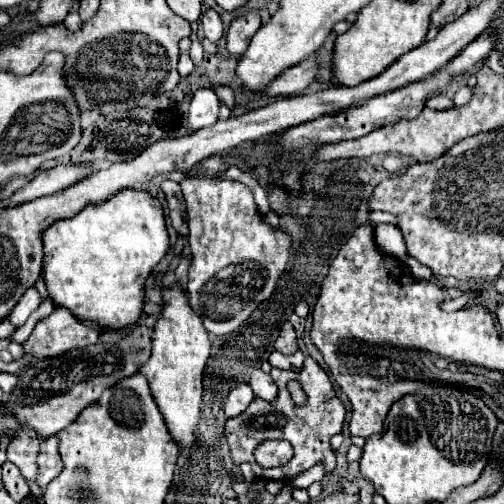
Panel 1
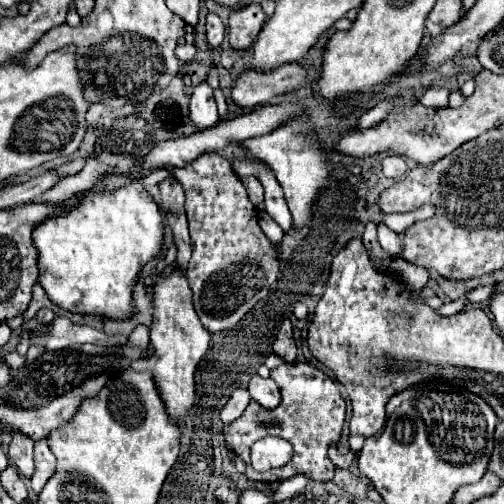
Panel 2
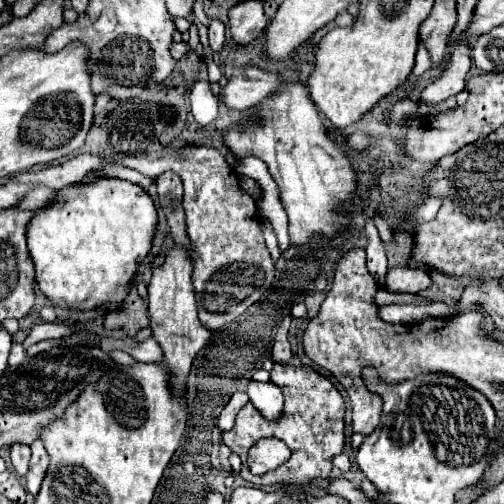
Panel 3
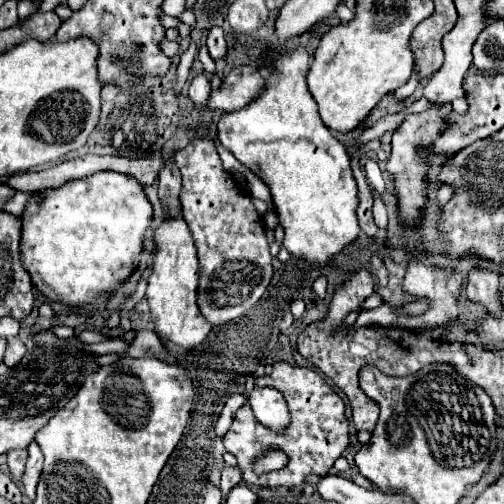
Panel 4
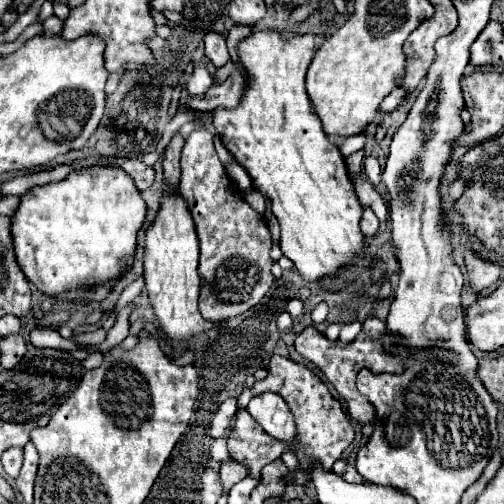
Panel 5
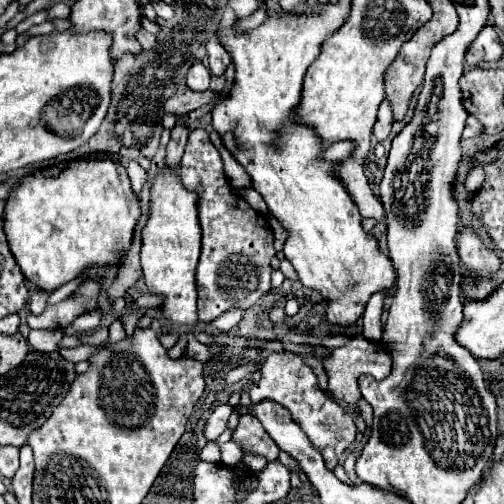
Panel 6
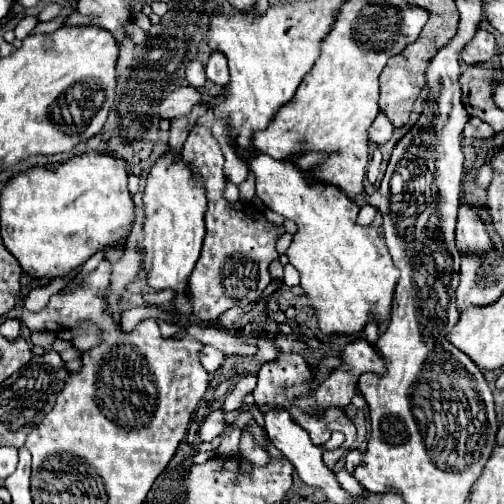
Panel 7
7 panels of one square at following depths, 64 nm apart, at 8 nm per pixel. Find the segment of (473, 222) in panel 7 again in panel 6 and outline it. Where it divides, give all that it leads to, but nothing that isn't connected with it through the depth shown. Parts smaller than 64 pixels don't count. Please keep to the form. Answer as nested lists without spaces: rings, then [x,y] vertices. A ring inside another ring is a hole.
[[[464,226],[458,232],[456,238],[456,248],[460,254],[462,264],[472,270],[472,272],[480,272],[480,274],[496,274],[500,268],[500,258],[494,252],[494,248],[490,248],[488,244],[484,244],[478,236],[478,232],[472,226]]]

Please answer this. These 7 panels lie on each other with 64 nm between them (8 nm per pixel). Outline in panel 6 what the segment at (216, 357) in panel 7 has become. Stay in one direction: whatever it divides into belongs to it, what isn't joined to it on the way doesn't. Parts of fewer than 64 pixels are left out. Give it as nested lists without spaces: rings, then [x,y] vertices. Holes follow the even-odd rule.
[[[192,333],[188,334],[189,339],[184,350],[184,355],[188,355],[202,363],[211,361],[213,359],[213,354],[208,347],[199,343]]]

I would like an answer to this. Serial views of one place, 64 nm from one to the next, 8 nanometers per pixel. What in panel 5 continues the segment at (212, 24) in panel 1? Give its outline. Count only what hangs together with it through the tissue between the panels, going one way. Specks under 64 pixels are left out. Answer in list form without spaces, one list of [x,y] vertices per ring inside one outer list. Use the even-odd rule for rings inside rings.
[[[208,32],[206,38],[204,38],[204,46],[206,46],[206,56],[210,58],[210,62],[216,66],[216,68],[222,68],[230,56],[228,56],[228,48],[226,48],[226,40],[222,34],[216,34],[216,32]]]

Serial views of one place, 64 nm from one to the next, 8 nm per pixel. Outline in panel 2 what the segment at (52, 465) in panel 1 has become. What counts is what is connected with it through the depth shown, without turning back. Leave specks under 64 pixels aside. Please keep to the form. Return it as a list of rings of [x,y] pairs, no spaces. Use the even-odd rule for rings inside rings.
[[[36,440],[34,442],[34,474],[30,478],[30,488],[34,490],[34,494],[40,492],[40,488],[44,488],[44,484],[48,482],[48,476],[52,476],[52,470],[56,468],[56,458],[52,456],[46,440]]]

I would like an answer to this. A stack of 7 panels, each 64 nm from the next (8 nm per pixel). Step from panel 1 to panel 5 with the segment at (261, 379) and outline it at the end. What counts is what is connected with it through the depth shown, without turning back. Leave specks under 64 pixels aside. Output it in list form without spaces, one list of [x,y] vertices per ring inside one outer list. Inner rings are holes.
[[[266,392],[260,396],[254,396],[246,408],[250,412],[250,416],[276,440],[294,446],[296,444],[296,424],[292,418],[292,412],[288,408],[288,404],[284,404],[284,400],[280,400],[280,396]]]

